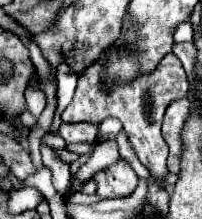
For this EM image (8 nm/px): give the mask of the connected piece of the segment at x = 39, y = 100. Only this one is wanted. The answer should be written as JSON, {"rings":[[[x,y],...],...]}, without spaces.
{"rings":[[[28,87],[25,91],[25,99],[27,109],[29,109],[35,117],[39,117],[41,111],[45,109],[45,93],[43,93],[41,89],[37,89],[37,87]]]}

